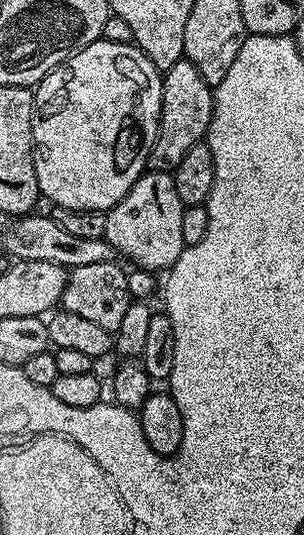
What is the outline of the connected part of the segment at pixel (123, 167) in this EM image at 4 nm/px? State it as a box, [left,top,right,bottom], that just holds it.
[32,39,163,212]

